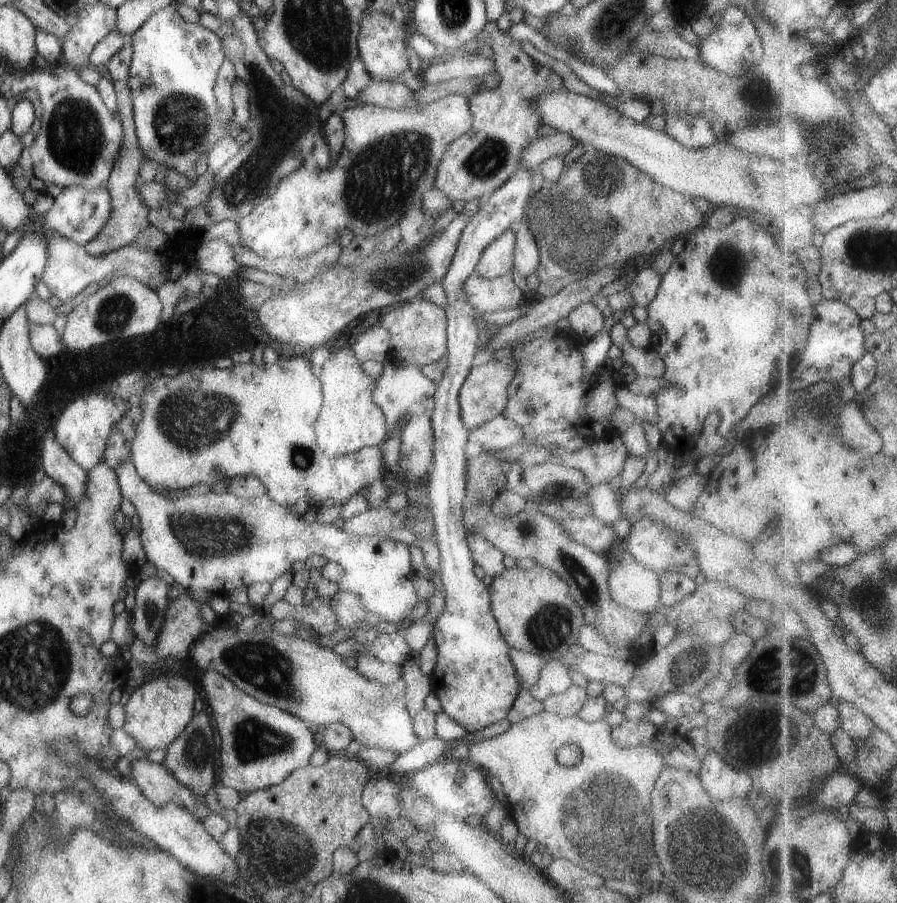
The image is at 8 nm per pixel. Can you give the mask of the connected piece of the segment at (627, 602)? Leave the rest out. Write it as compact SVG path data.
M619 562L608 567L608 593L611 600L636 613L651 613L660 605L658 575L638 562Z

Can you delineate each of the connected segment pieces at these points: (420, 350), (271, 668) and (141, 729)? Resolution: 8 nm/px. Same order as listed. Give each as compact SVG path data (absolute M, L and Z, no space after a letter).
M418 296L409 302L394 304L385 310L381 320L377 322L388 334L389 355L409 361L416 365L435 362L446 356L446 320L444 310L434 303L421 300Z
M209 627L192 642L189 656L195 666L206 671L215 671L249 696L266 705L273 705L280 711L288 712L309 725L318 727L331 723L344 724L361 746L380 748L401 755L406 754L418 742L412 718L404 703L404 682L399 679L388 685L363 678L355 669L345 666L343 658L335 651L313 642L307 642L295 635L277 635L239 631L235 627Z
M174 673L156 674L135 686L124 705L125 722L122 729L133 738L137 748L149 750L167 748L188 726L193 716L195 688Z

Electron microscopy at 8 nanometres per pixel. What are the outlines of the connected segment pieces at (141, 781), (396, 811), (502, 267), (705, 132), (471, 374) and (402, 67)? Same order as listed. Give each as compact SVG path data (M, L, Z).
M147 758L131 762L131 780L142 795L156 807L175 803L189 811L198 821L210 813L202 797L198 801L187 787L179 784L159 763L150 762Z
M369 779L362 788L360 801L370 817L392 821L400 816L399 789L387 779Z
M503 232L484 246L473 272L486 279L509 273L512 268L513 246L515 246L514 232Z
M667 115L664 118L662 131L670 136L675 142L688 149L709 146L717 136L713 135L710 124L697 115Z
M513 358L490 359L485 364L471 367L465 375L458 390L458 411L461 424L470 431L481 423L487 422L497 415L502 414L505 408L508 394L507 385L511 380L516 367Z
M364 10L361 13L356 36L356 51L371 78L389 81L398 80L408 74L407 57L410 51L407 47L408 35L407 26L395 22L383 12L368 14Z

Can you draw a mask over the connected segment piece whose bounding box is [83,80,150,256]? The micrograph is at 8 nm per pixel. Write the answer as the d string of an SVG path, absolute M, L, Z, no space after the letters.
M124 80L113 82L112 87L116 96L116 113L120 118L120 127L124 132L124 136L122 137L122 144L116 155L116 160L106 180L106 189L109 195L109 216L105 224L99 229L99 232L96 232L96 235L83 246L86 253L91 256L99 256L123 245L128 245L144 228L150 225L146 219L148 210L145 205L140 203L134 190L134 180L139 172L141 158L138 142L134 134L131 94Z

